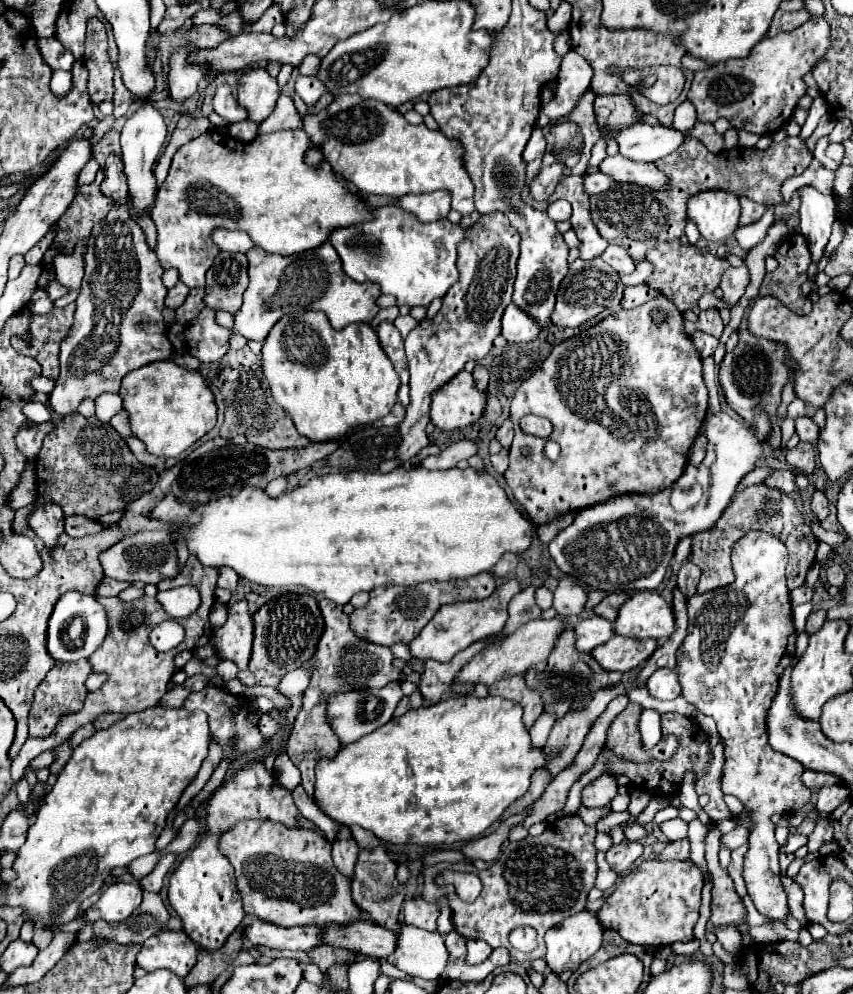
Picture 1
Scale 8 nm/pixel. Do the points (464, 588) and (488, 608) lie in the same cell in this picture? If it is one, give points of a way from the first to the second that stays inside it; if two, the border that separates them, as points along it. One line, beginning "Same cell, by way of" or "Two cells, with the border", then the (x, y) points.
Two cells, with the border (410, 644), (413, 639), (418, 638), (423, 627), (427, 626), (427, 623), (431, 621), (435, 613), (442, 606), (486, 599), (495, 591), (499, 583)

